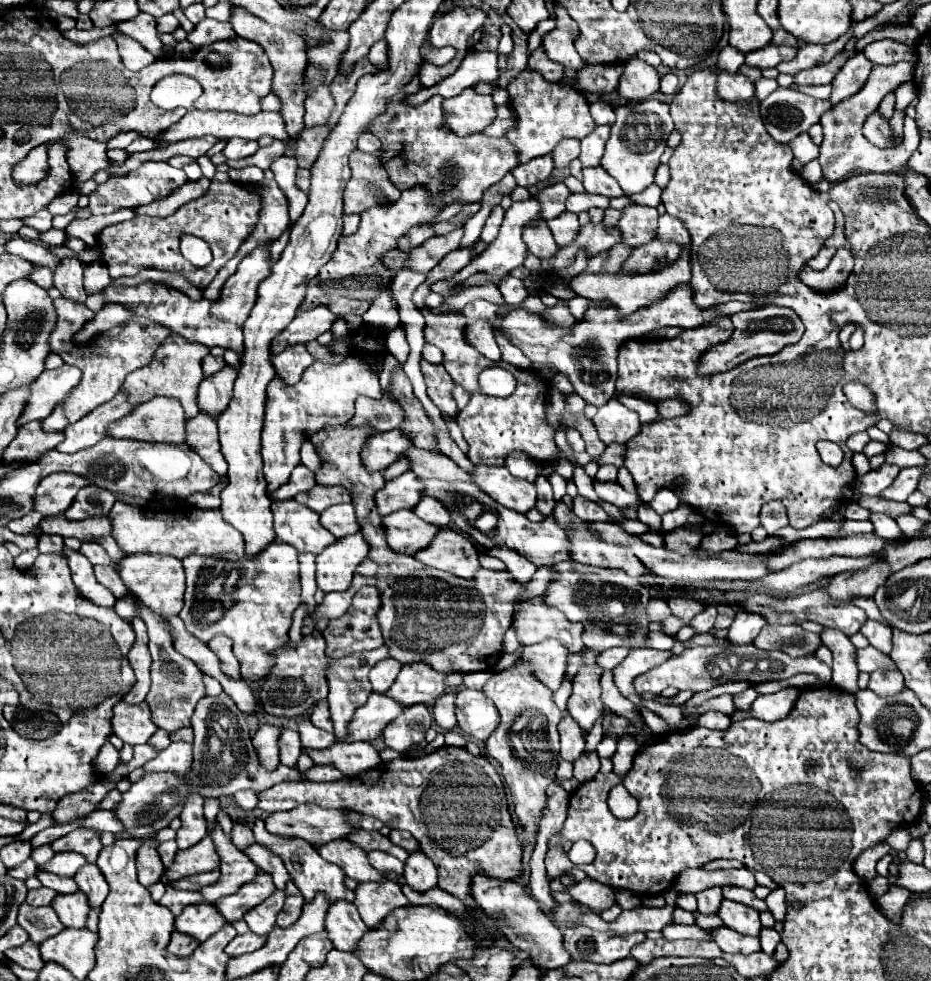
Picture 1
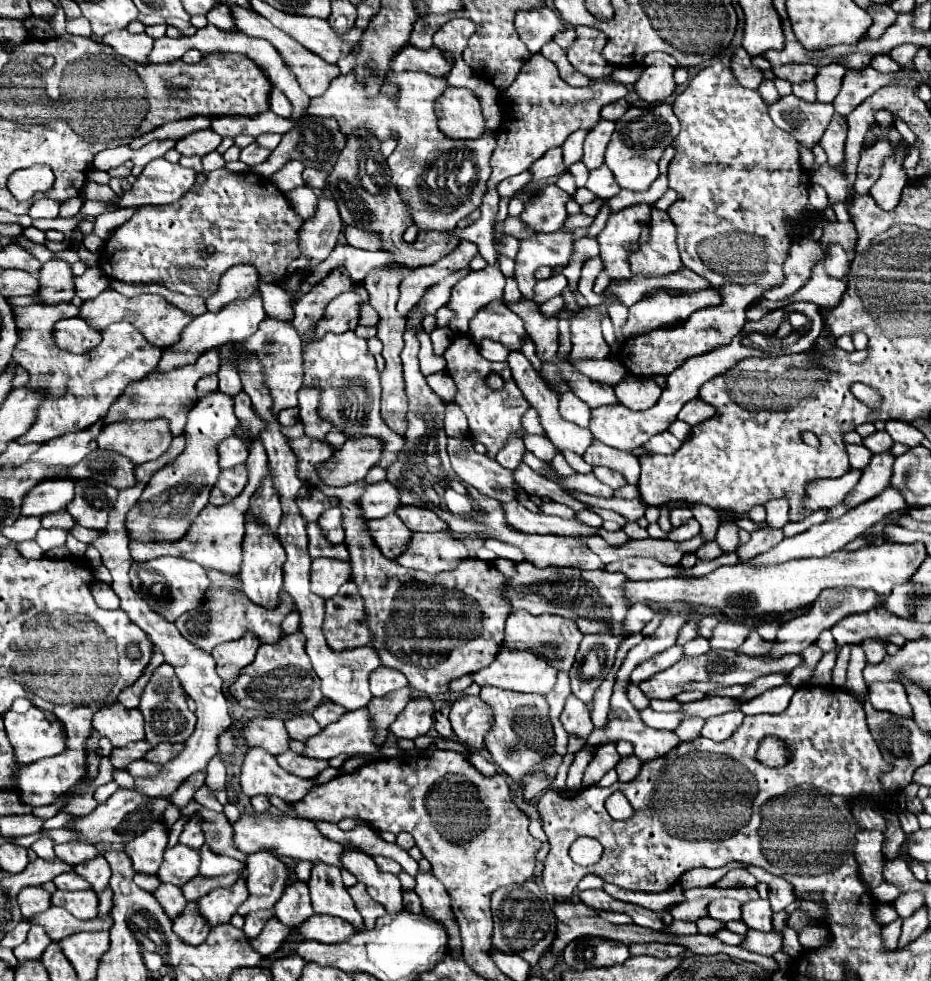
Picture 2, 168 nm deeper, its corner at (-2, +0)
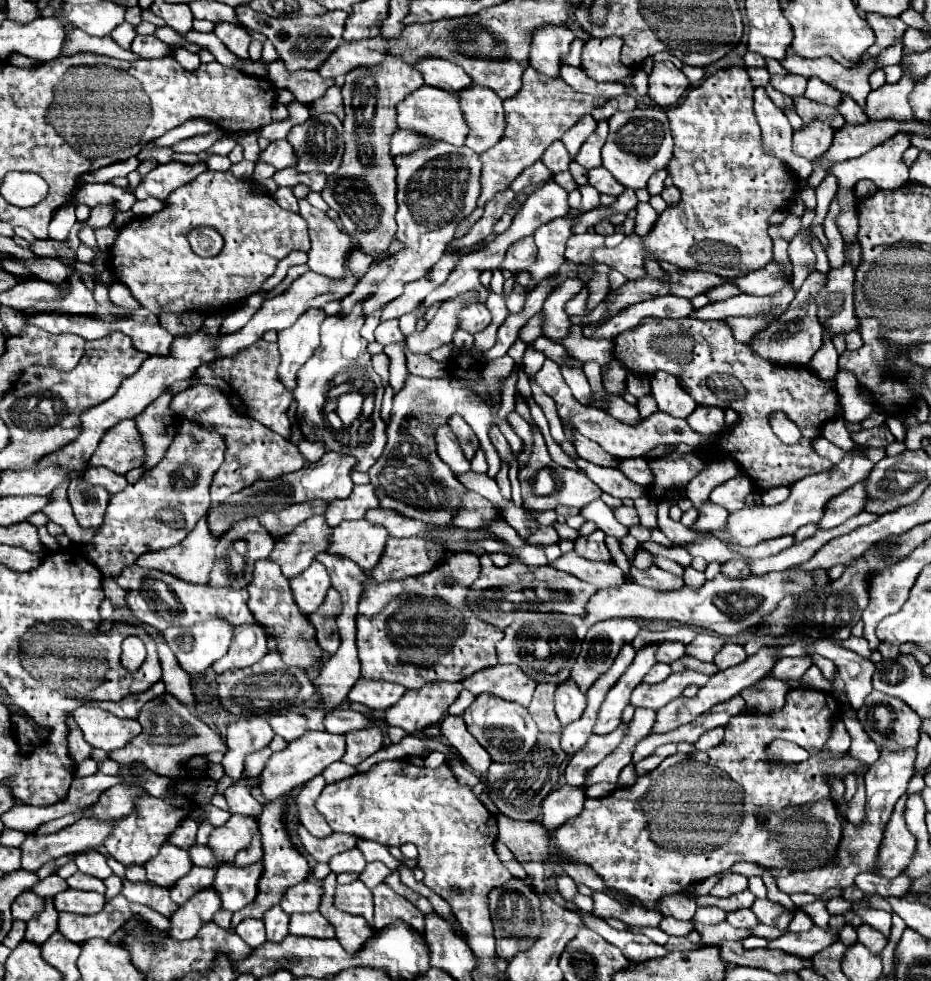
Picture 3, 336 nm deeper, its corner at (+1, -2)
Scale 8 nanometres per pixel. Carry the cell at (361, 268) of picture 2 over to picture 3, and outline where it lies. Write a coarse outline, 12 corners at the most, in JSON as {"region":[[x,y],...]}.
{"region":[[313,271],[289,291],[263,301],[239,331],[215,347],[235,357],[263,337],[287,329],[309,309],[345,297],[355,277],[335,283]]}

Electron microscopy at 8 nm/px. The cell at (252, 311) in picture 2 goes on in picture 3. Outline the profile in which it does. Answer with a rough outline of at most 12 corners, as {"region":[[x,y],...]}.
{"region":[[199,331],[149,357],[107,401],[81,413],[81,435],[41,463],[83,477],[107,427],[137,417],[171,383],[215,359]]}

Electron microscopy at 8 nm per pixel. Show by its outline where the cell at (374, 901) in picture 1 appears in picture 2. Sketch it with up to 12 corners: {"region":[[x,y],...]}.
{"region":[[356,883],[348,889],[354,905],[364,917],[364,929],[374,929],[378,917],[386,909],[378,905],[366,891]]}

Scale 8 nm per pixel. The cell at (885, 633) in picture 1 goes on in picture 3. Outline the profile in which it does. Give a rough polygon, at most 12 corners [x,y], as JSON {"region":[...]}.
{"region":[[833,639],[807,651],[835,663],[849,705],[857,711],[873,691],[875,665]]}

